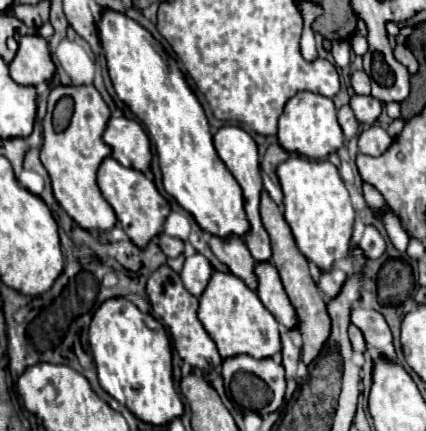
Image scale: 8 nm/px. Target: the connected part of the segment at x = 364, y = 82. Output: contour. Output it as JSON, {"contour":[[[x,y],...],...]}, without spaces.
{"contour":[[[364,70],[354,72],[352,78],[350,78],[350,84],[352,84],[356,94],[370,94],[370,78],[368,78],[368,74]]]}

